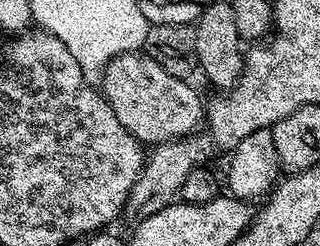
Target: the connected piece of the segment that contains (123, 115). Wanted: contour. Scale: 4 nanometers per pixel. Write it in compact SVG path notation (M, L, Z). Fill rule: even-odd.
M130 53L127 55L116 55L108 65L105 66L100 76L100 90L103 92L106 101L111 105L115 117L123 126L136 137L142 145L156 145L159 143L170 143L173 139L184 139L192 135L203 123L203 99L197 96L197 91L192 87L192 82L169 75L163 65L150 59L144 53Z

